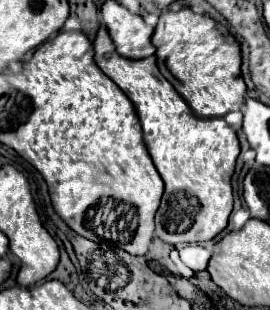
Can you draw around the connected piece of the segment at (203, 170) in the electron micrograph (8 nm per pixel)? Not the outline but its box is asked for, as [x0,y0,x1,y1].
[94,25,240,245]

